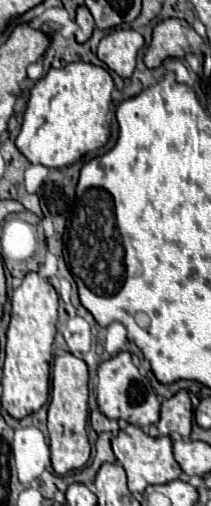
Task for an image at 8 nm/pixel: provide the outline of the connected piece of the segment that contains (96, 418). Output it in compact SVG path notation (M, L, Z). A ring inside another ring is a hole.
M100 411L90 413L90 423L96 429L96 433L107 431L115 434L120 430L116 420L109 419L106 415L102 415Z

